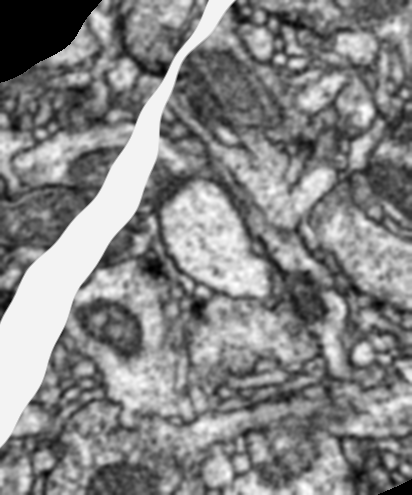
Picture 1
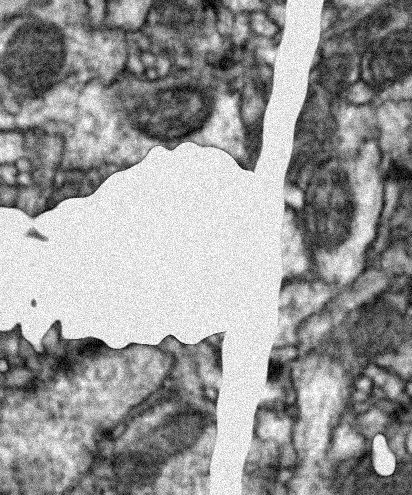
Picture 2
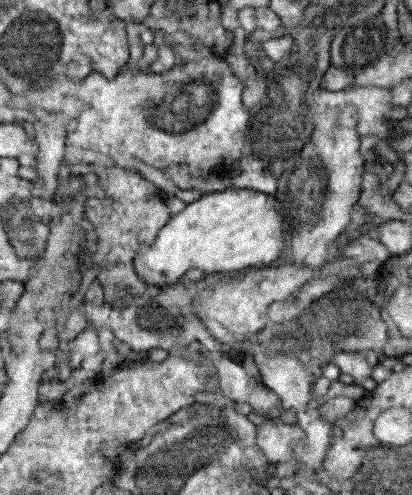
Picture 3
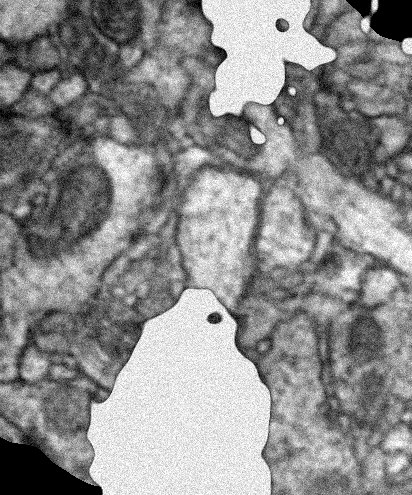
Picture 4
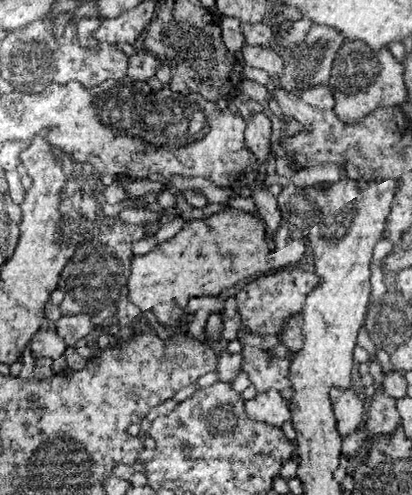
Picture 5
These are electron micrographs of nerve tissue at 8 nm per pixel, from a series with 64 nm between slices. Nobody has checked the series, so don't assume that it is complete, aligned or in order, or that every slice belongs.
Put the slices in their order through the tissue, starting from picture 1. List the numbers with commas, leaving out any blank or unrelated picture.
1, 3, 2, 4, 5

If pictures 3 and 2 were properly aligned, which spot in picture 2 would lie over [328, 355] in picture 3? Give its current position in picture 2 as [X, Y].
[361, 369]

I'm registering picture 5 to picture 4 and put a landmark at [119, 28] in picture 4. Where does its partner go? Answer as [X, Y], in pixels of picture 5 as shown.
[344, 76]

